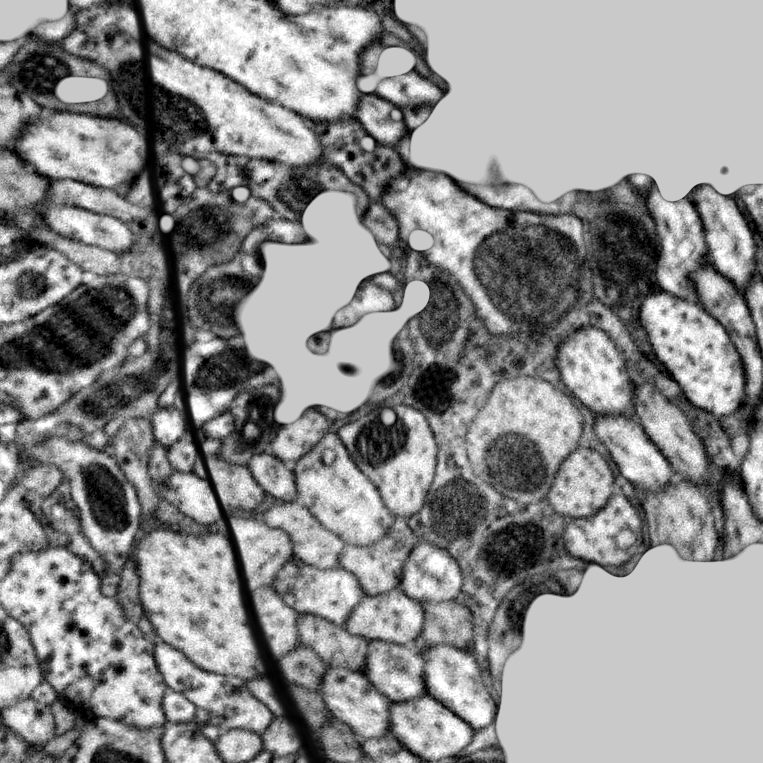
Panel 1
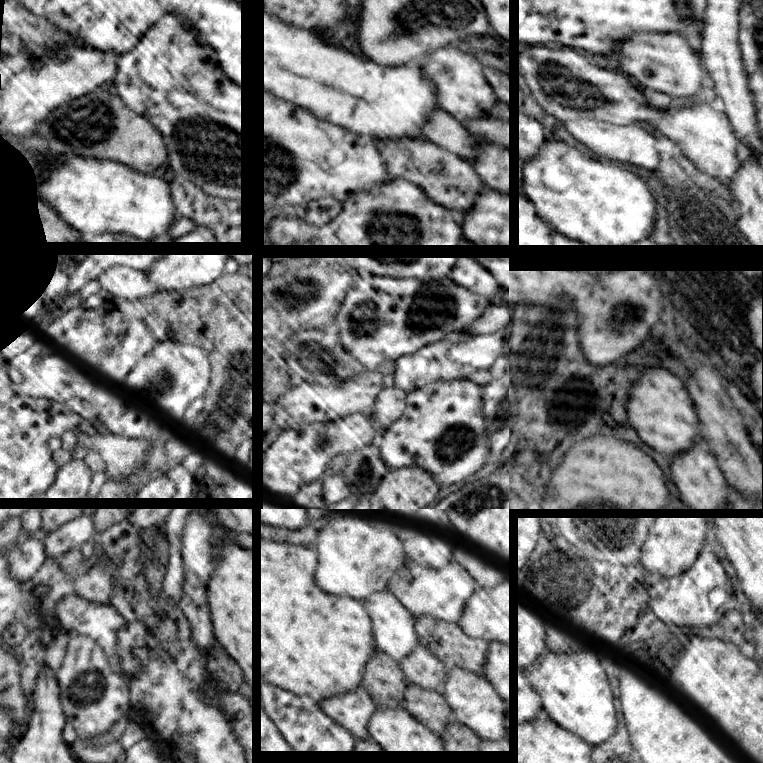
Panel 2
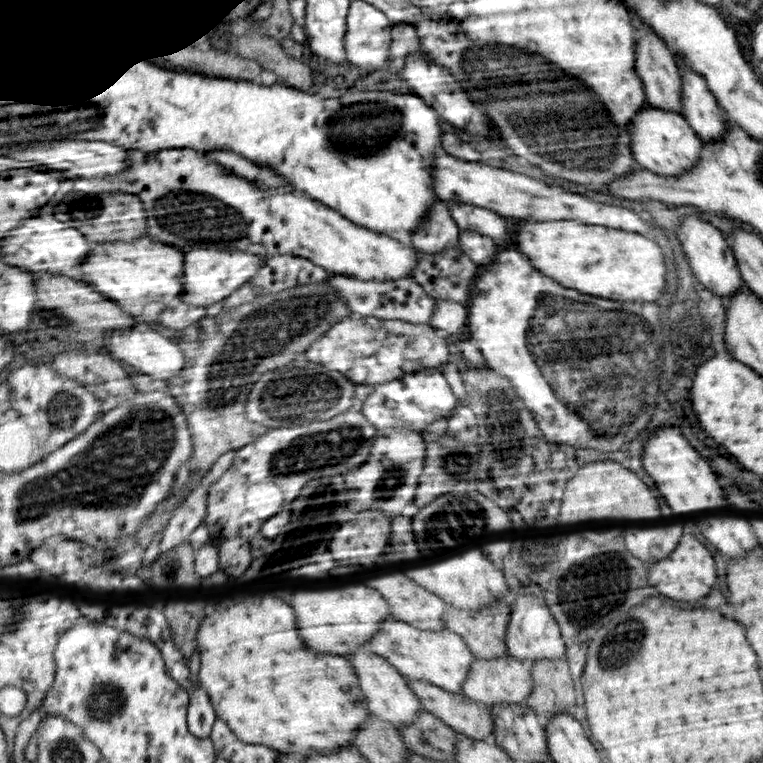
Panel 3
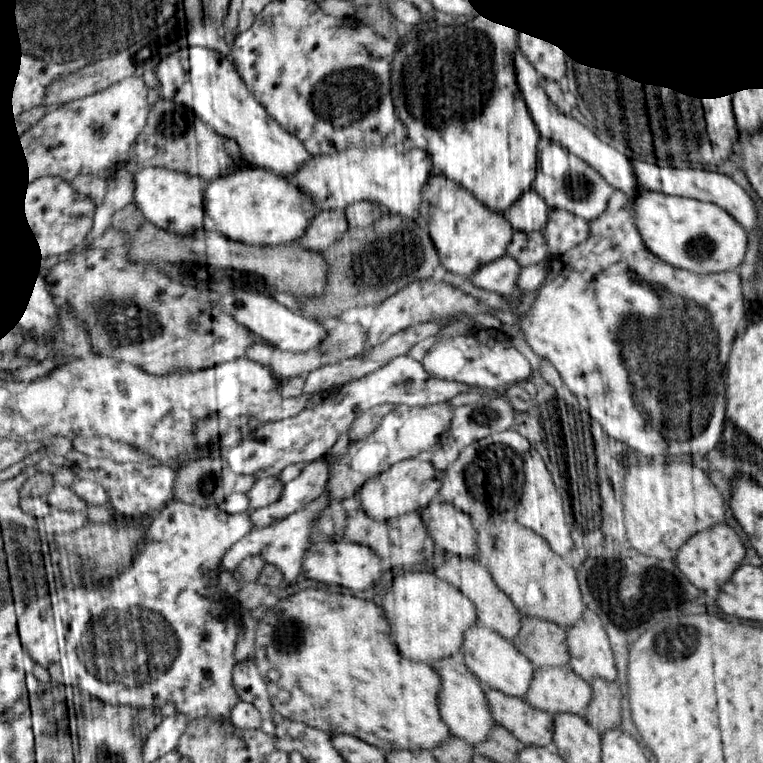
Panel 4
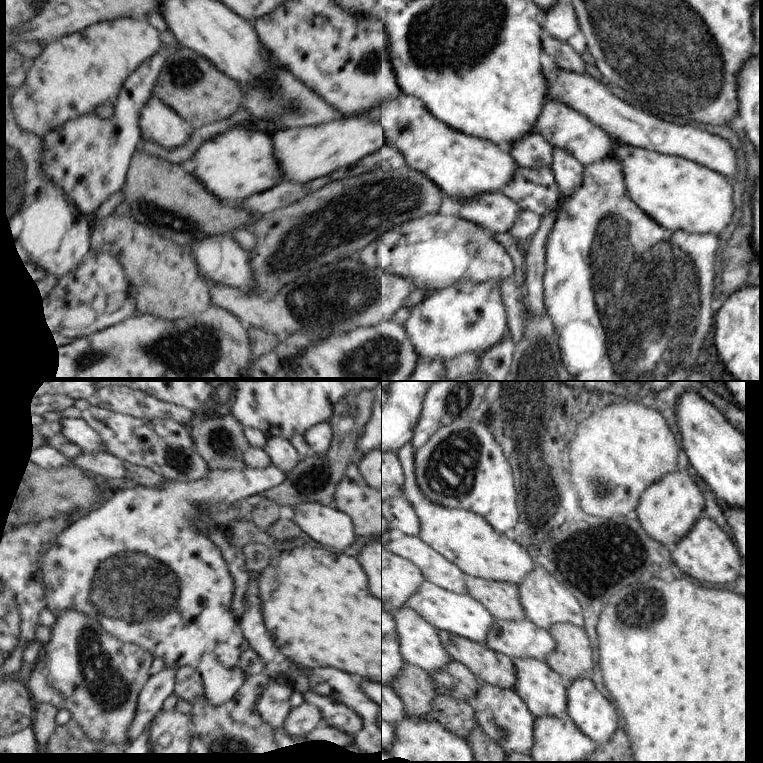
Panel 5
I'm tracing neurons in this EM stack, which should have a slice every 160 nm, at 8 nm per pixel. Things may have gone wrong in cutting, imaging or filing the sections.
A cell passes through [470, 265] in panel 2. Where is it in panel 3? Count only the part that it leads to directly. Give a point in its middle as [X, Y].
[450, 316]

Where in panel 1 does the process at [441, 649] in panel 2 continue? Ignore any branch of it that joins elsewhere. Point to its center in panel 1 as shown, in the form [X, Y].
[345, 651]

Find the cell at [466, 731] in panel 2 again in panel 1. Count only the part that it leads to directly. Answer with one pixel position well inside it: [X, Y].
[344, 747]

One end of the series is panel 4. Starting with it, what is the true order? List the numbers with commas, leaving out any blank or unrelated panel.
4, 5, 3, 1, 2

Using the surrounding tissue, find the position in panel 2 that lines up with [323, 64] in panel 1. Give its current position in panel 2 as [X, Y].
[424, 104]

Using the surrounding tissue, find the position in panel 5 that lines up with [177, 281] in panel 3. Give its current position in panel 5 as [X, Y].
[246, 172]

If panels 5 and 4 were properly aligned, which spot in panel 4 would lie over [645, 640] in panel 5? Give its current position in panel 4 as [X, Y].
[666, 673]

